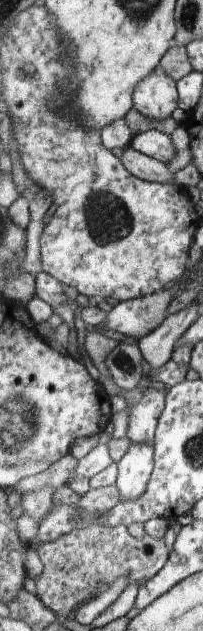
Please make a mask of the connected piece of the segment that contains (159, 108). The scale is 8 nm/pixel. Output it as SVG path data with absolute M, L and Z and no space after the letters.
M153 72L136 86L133 100L135 107L144 116L154 119L159 126L162 120L170 118L179 107L177 81L166 72Z

